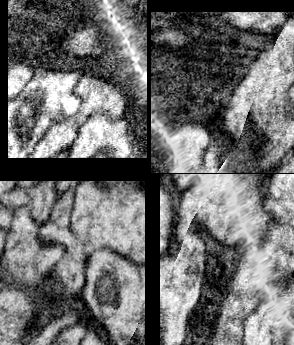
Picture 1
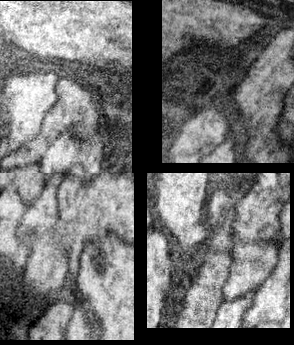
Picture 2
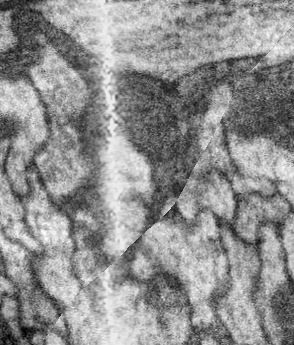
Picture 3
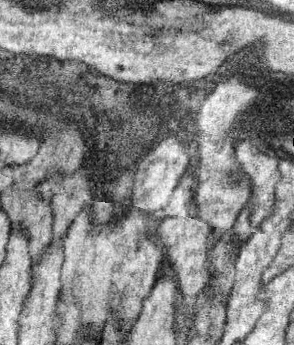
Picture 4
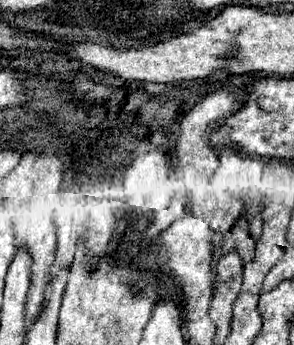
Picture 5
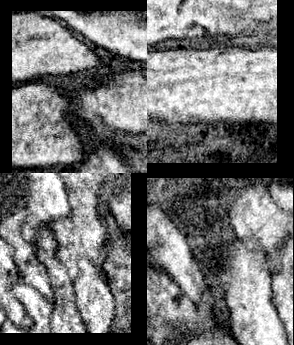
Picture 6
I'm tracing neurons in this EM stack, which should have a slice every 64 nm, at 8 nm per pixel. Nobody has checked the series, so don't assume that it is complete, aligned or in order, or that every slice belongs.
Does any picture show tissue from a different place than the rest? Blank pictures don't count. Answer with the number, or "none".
none

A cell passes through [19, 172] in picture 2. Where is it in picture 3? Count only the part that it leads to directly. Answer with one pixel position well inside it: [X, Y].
[249, 212]

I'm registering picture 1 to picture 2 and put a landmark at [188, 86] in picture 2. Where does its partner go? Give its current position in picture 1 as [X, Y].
[164, 117]

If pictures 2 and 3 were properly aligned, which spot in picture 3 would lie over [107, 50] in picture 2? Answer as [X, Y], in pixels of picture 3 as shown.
[180, 49]

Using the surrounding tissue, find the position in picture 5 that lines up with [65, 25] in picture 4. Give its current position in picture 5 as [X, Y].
[54, 25]

